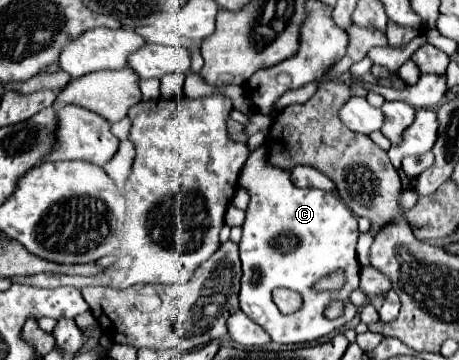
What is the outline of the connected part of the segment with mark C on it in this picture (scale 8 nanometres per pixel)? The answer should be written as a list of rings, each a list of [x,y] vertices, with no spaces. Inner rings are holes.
[[[265,145],[251,151],[249,159],[239,177],[239,185],[251,195],[247,217],[243,223],[243,237],[239,243],[243,277],[239,303],[255,323],[259,323],[275,343],[305,343],[319,339],[345,323],[349,323],[357,307],[349,301],[351,291],[359,287],[361,265],[357,261],[355,245],[359,239],[357,217],[345,207],[345,203],[333,192],[311,188],[299,189],[291,183],[289,171],[283,167],[273,167],[269,163],[269,151]],[[291,233],[297,245],[289,251],[281,251],[275,243],[277,235]],[[335,269],[343,269],[347,275],[347,285],[335,293],[315,293],[313,283]],[[287,287],[303,295],[303,305],[291,315],[283,315],[273,303],[273,289]],[[339,299],[343,303],[343,315],[337,319],[327,319],[325,309],[331,301]]]

